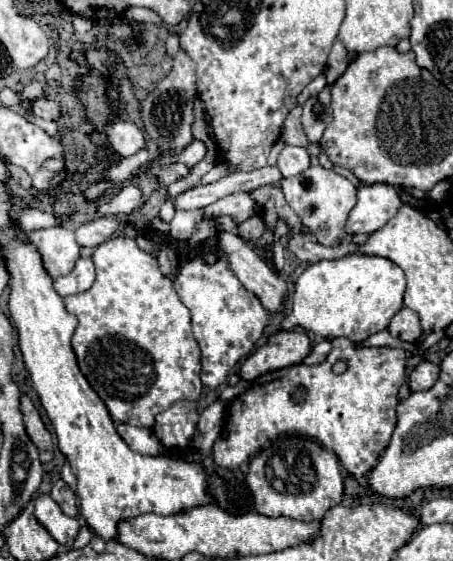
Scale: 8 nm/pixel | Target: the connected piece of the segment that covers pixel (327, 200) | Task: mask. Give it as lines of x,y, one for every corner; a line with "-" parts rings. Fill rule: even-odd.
311,166
299,176
281,180
281,190
285,194
285,200
295,210
295,214
301,218
303,226
307,226
319,244
323,246
337,246
337,242
345,240
345,222
349,216
349,210
357,204
357,186
351,184
345,176
325,170
323,166

